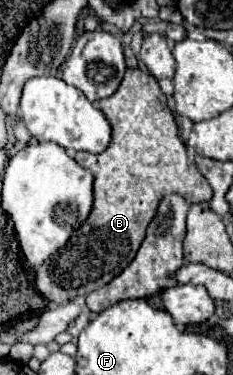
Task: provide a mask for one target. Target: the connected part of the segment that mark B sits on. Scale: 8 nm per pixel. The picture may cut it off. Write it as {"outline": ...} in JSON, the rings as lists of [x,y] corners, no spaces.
{"outline":[[[128,69],[120,87],[114,95],[98,101],[98,107],[104,111],[112,125],[112,141],[104,153],[92,155],[92,153],[76,153],[76,161],[90,169],[94,173],[94,207],[90,217],[84,221],[84,225],[70,237],[70,241],[48,259],[36,275],[36,289],[54,303],[66,303],[74,297],[84,297],[90,291],[110,283],[120,271],[128,267],[128,263],[134,259],[140,243],[144,241],[146,227],[156,215],[156,209],[160,205],[160,199],[164,199],[170,193],[178,193],[186,199],[188,205],[192,203],[206,203],[212,199],[212,189],[204,175],[198,171],[196,163],[188,157],[186,147],[180,139],[178,125],[174,119],[174,113],[168,109],[166,97],[160,91],[158,81],[142,69]]]}

